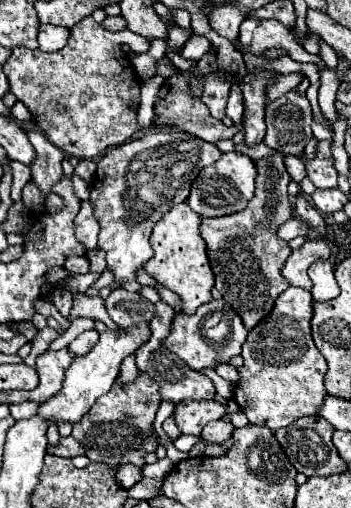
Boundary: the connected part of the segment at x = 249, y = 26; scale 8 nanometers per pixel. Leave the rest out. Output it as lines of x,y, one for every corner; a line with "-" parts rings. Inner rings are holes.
245,19
239,29
237,45
251,55
263,55
267,49
287,49
297,63
319,63
317,55
309,55
291,35
291,31
275,19

